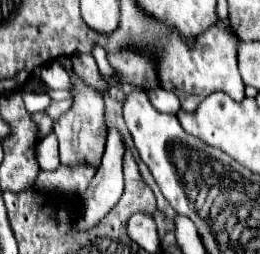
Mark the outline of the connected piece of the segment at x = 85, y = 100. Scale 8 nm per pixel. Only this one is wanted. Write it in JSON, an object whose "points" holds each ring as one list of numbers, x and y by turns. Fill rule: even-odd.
{"points":[[65,67,65,71,71,77,71,87,69,93,73,97,73,105,67,113,63,113,61,117,57,117,53,121,53,131,59,139,59,151,61,151,61,163,63,165,75,165,81,161,93,161,99,163,103,149,105,149,105,135,107,129,105,119,103,119,103,91,87,85,71,67]]}

